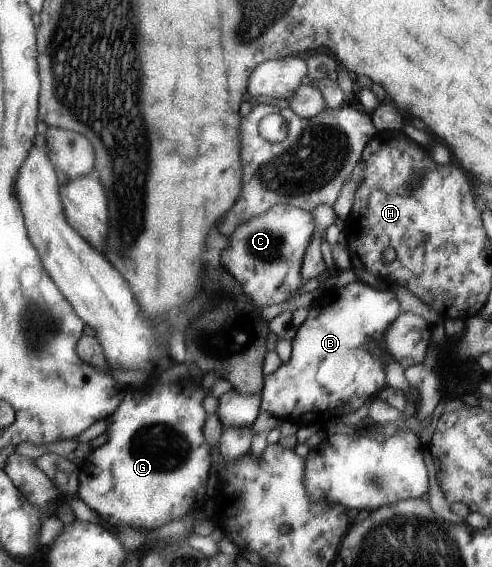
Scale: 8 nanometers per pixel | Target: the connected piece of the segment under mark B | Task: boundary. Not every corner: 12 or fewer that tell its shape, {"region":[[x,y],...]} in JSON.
{"region":[[330,284],[260,408],[325,426],[386,385],[392,291]]}

